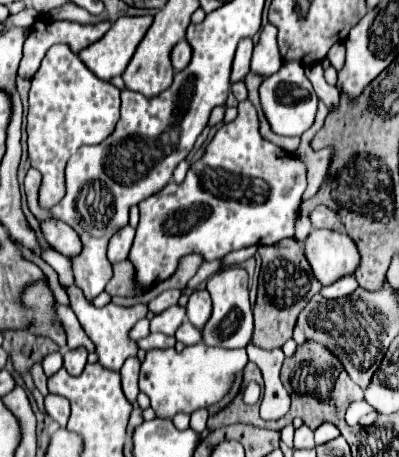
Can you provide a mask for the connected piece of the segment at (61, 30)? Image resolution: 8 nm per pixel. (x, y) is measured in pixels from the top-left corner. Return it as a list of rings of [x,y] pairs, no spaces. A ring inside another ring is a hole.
[[[40,18],[30,28],[30,36],[24,42],[24,58],[20,62],[18,74],[22,78],[32,78],[38,70],[46,50],[52,44],[68,44],[72,52],[80,52],[82,48],[94,44],[100,40],[110,28],[110,22],[98,22],[98,24],[78,24],[78,22],[50,22],[46,18]]]

